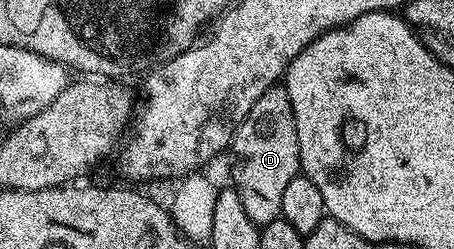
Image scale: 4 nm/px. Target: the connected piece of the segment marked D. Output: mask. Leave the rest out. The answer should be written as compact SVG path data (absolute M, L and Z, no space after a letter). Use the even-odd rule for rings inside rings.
M274 85L251 105L251 113L233 133L231 151L237 154L233 163L232 186L243 201L247 217L258 225L281 218L283 193L287 185L301 171L299 137L295 129L295 113L291 109L289 90L283 85Z

